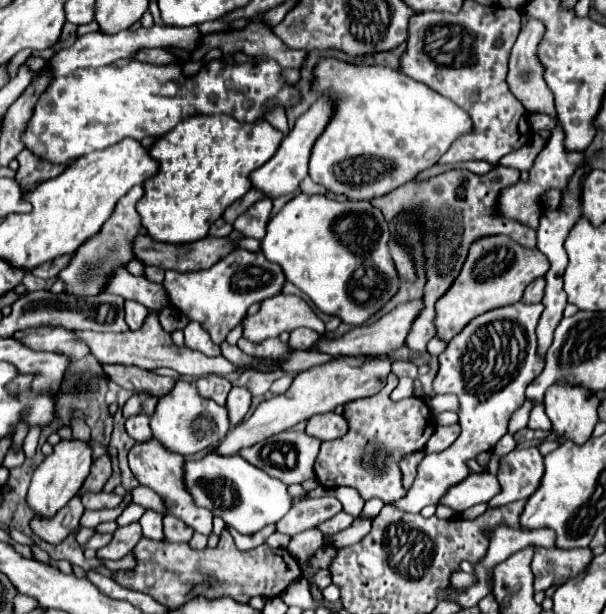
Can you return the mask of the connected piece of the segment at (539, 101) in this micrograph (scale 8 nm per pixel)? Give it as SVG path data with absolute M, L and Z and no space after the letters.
M528 18L524 28L520 30L520 36L518 36L514 48L512 48L506 82L510 86L510 92L522 102L522 106L528 112L544 112L544 114L554 116L556 114L554 98L552 98L550 88L544 82L544 66L542 66L542 62L538 58L538 44L542 42L542 38L544 38L544 24L540 20L536 20L536 18Z

